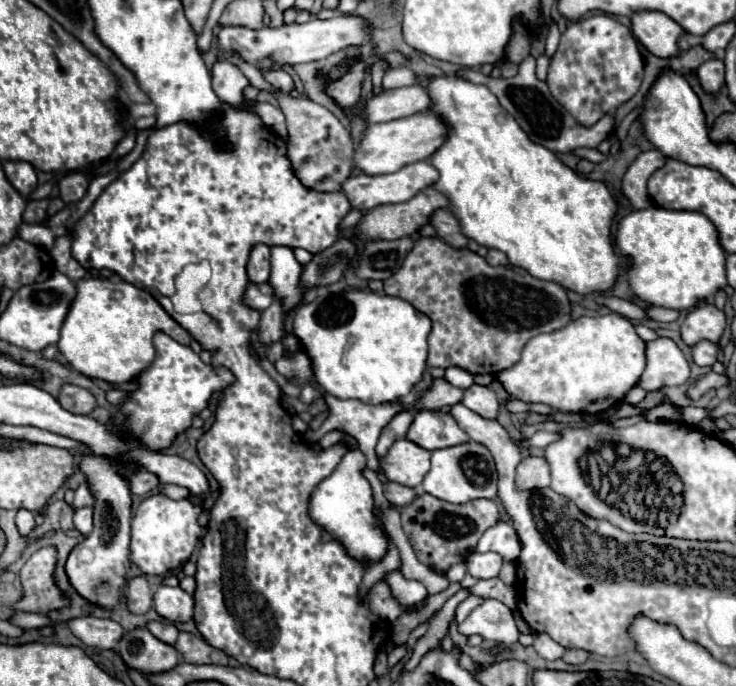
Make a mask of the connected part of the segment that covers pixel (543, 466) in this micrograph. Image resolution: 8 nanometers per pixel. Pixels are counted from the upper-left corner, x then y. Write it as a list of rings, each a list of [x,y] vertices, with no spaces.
[[[531,455],[519,463],[517,475],[515,475],[515,487],[519,491],[543,489],[543,487],[549,487],[549,483],[551,483],[551,475],[549,475],[547,461],[543,457]]]

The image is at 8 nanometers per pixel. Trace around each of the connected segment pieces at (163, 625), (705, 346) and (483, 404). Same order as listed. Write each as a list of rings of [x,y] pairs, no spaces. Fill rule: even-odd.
[[[149,621],[149,623],[147,623],[147,629],[149,629],[157,639],[163,639],[163,641],[169,643],[169,645],[173,645],[175,639],[177,639],[177,635],[179,635],[177,627],[175,627],[173,623],[169,623],[169,621]]]
[[[707,339],[695,343],[695,347],[691,347],[691,353],[693,353],[693,361],[701,367],[709,367],[717,361],[717,345]]]
[[[473,383],[469,389],[465,389],[461,403],[469,409],[473,409],[475,413],[483,415],[485,419],[495,419],[497,411],[499,411],[499,399],[497,395],[483,385]]]

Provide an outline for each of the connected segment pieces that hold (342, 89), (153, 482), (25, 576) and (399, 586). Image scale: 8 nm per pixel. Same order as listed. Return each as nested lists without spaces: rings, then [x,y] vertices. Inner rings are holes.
[[[359,61],[355,63],[347,75],[343,75],[337,81],[327,81],[325,83],[325,91],[327,95],[331,95],[341,107],[357,107],[357,103],[361,101],[361,83],[363,83],[363,75],[365,75],[365,65]]]
[[[141,469],[141,471],[133,473],[133,475],[129,475],[129,483],[131,483],[131,491],[135,495],[145,495],[151,489],[159,487],[159,477],[149,473],[149,471],[145,471],[145,469]]]
[[[53,545],[41,547],[35,551],[21,569],[21,587],[23,595],[13,605],[15,611],[25,613],[47,613],[63,609],[69,599],[55,585],[55,565],[57,565],[57,549]]]
[[[395,569],[391,573],[387,573],[383,577],[383,581],[389,585],[393,599],[403,605],[407,611],[419,611],[423,609],[423,603],[427,599],[427,589],[423,583],[413,581],[413,579],[405,579],[401,569]]]

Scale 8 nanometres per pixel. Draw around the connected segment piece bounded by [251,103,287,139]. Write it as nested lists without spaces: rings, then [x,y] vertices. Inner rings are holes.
[[[265,103],[265,105],[253,105],[251,111],[253,111],[255,115],[259,115],[259,119],[261,119],[267,127],[271,127],[279,137],[287,139],[287,125],[285,125],[285,115],[283,115],[281,109],[273,107],[271,103]]]

